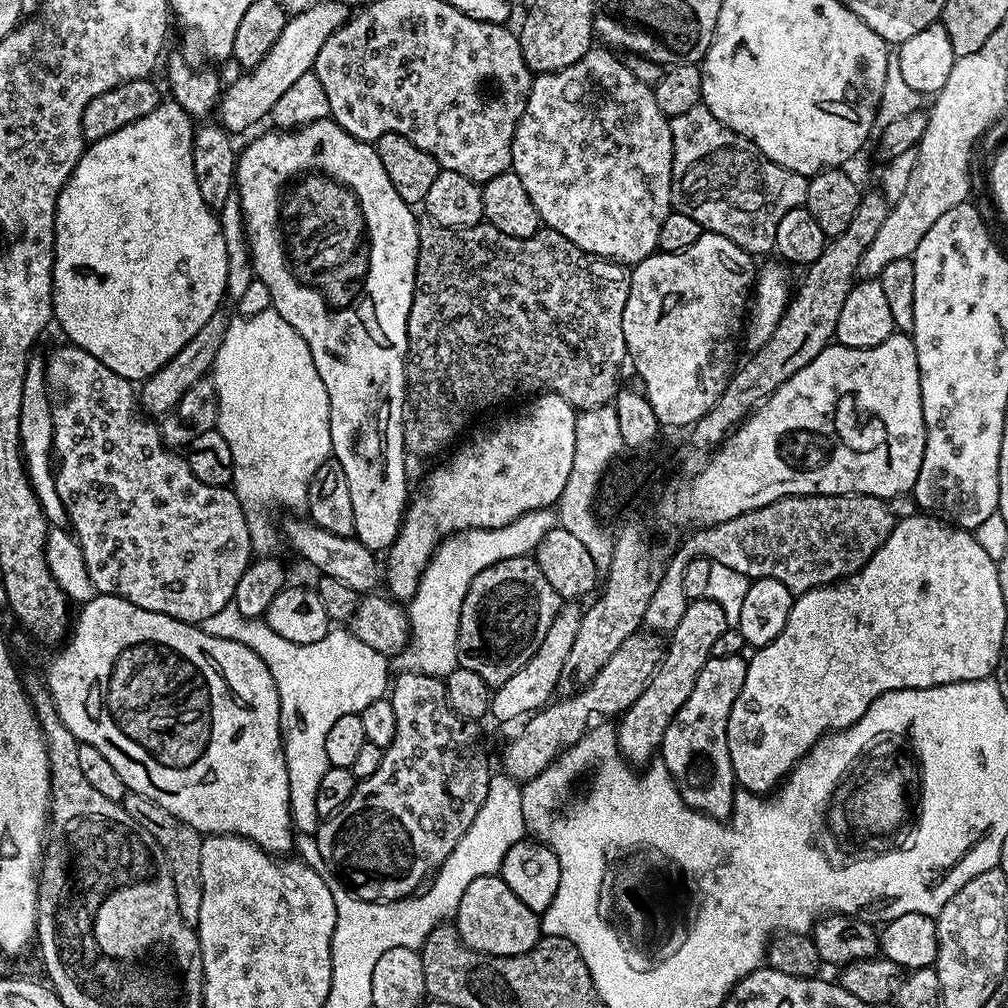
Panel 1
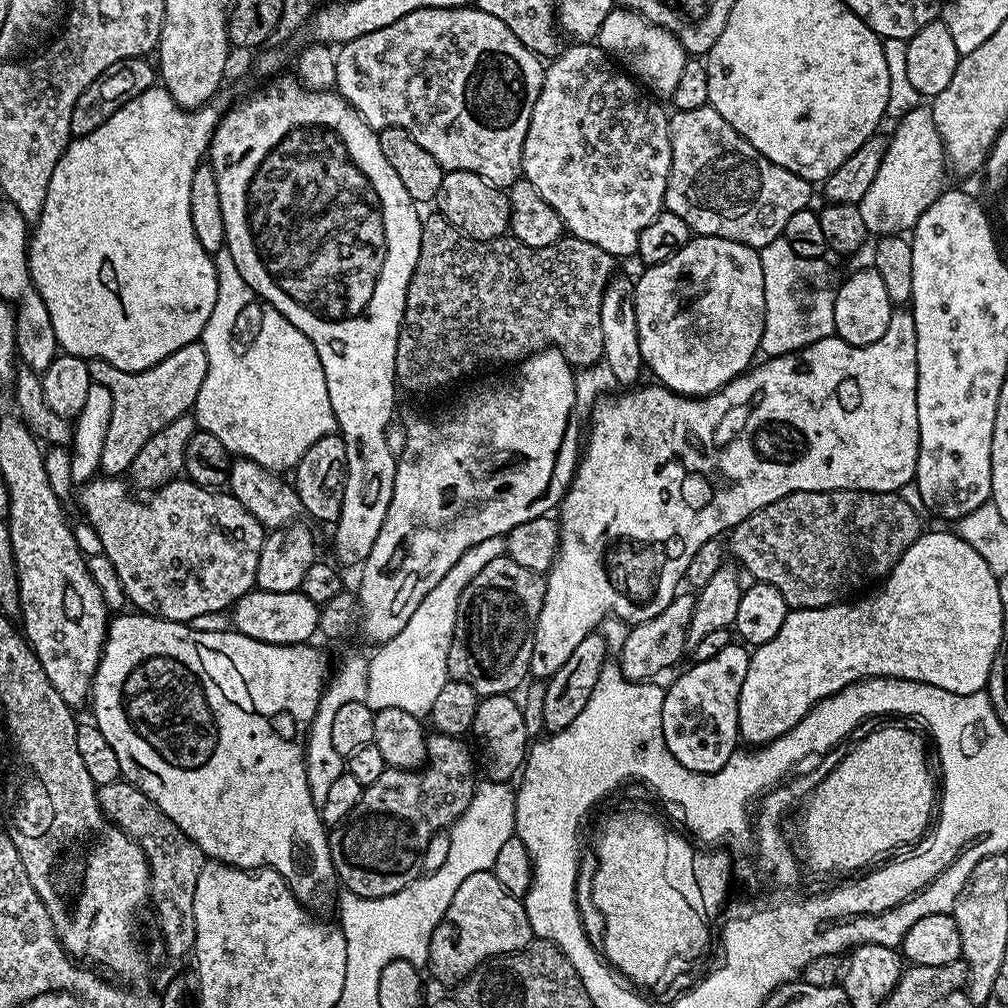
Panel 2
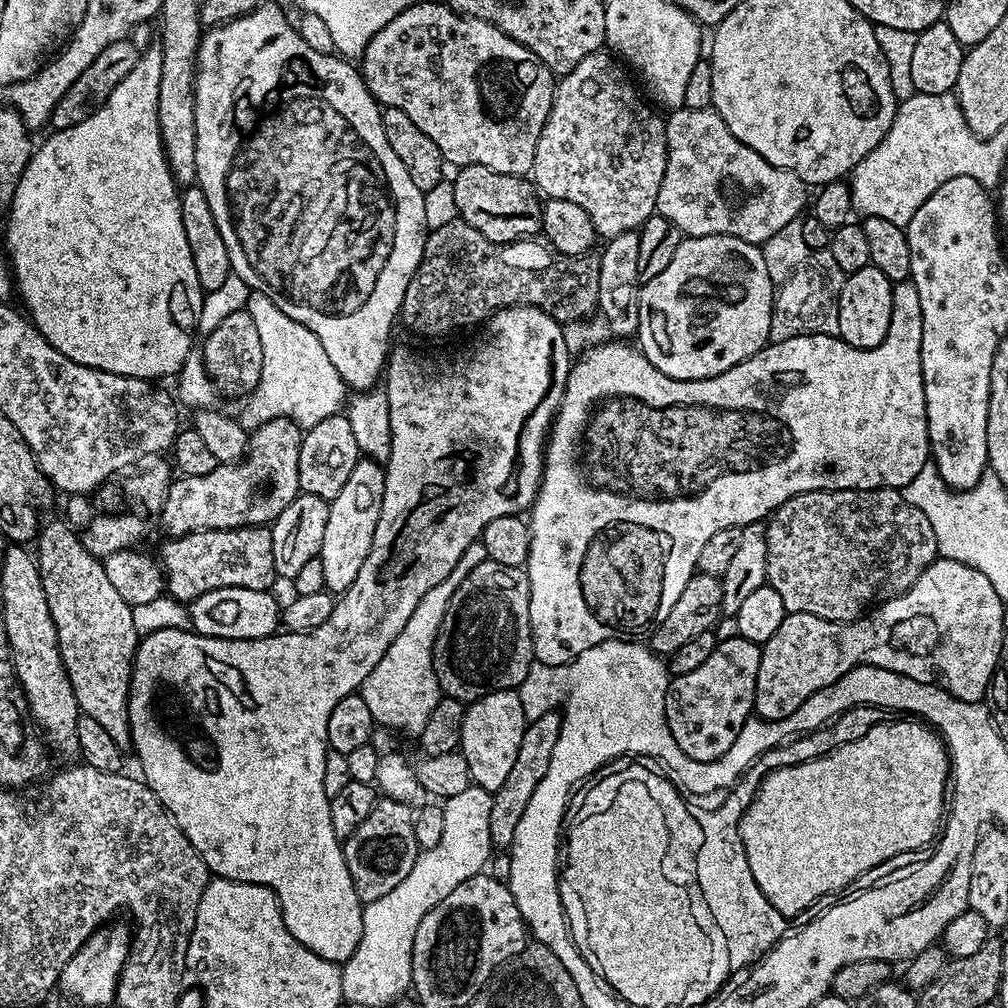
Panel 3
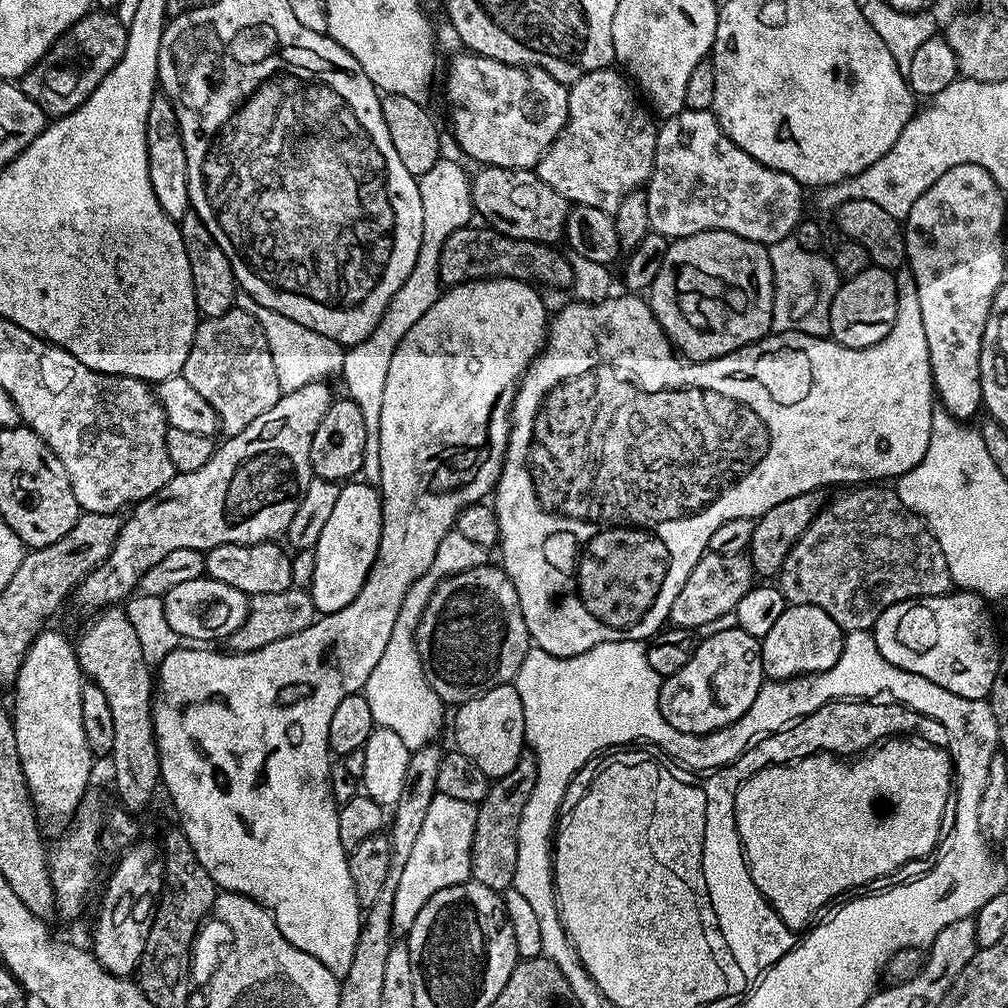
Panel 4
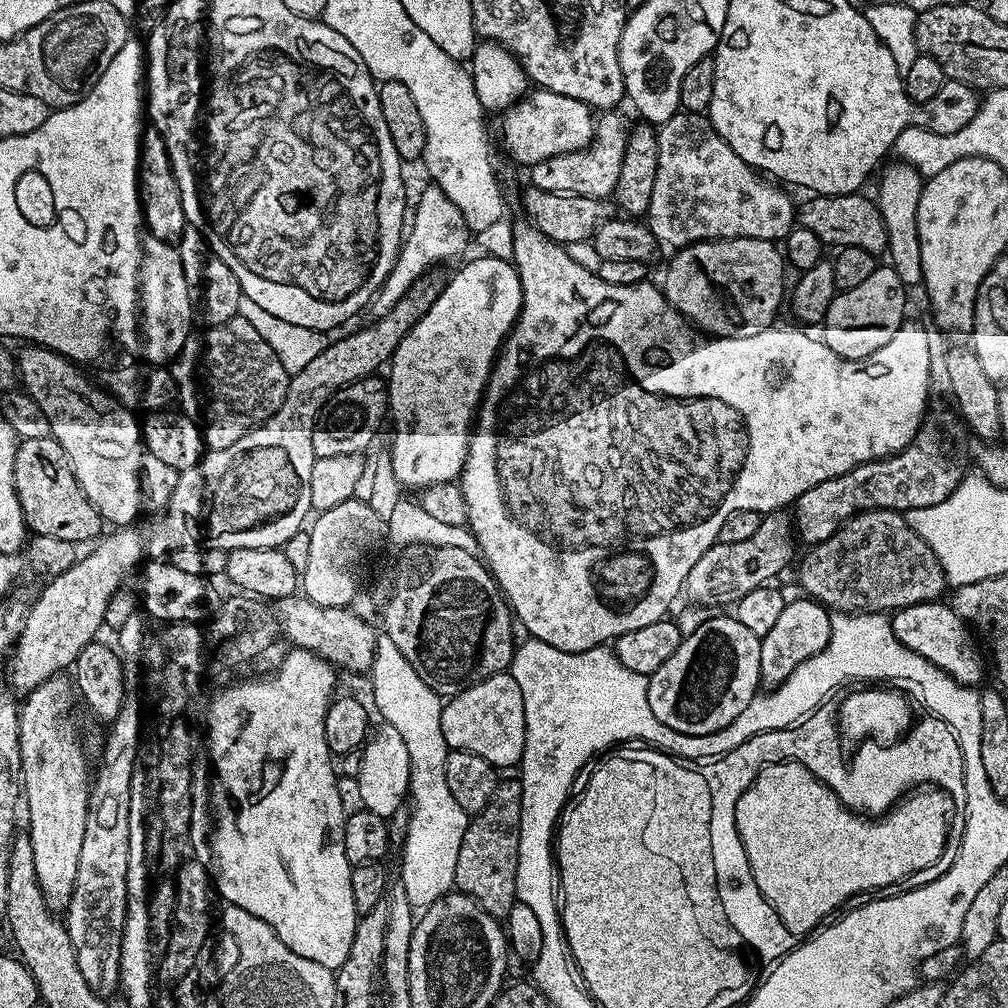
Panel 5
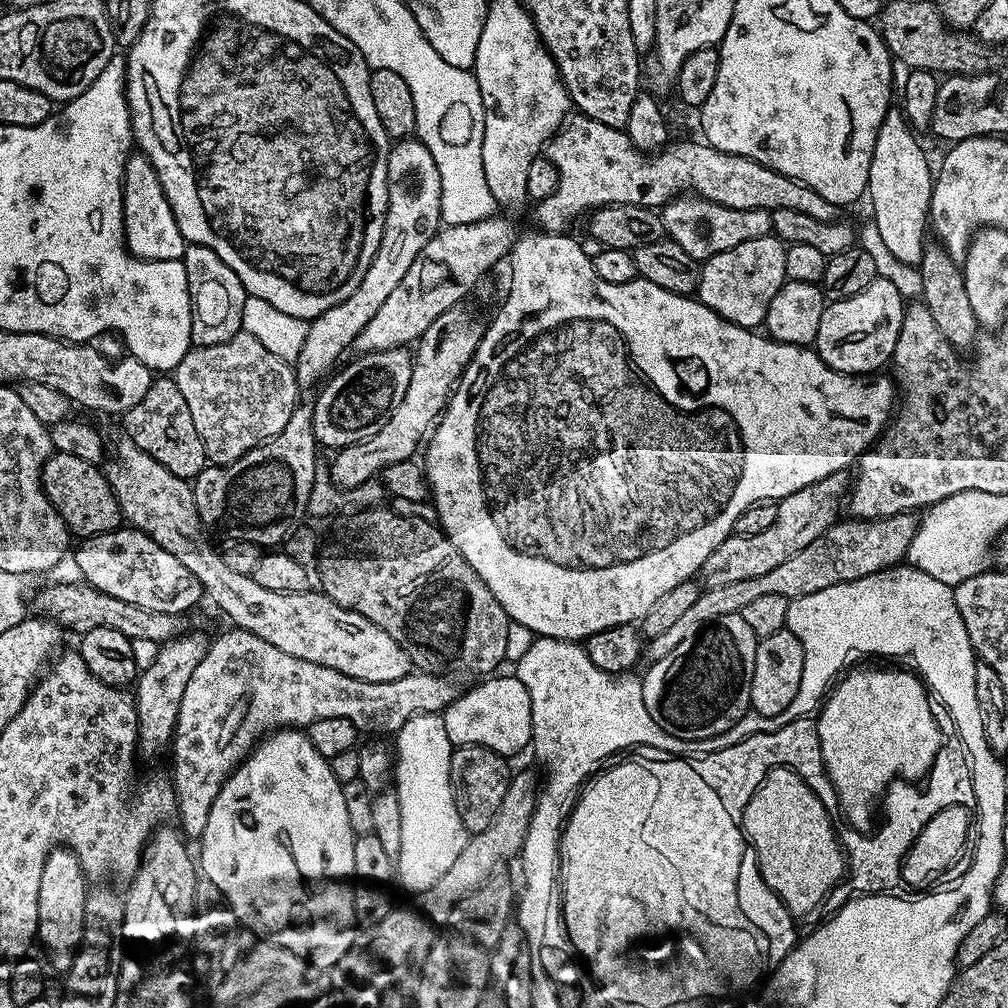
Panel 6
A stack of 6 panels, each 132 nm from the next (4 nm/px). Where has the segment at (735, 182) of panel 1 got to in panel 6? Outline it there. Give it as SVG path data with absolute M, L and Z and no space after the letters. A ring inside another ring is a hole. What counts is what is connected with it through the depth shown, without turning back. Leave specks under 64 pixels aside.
M691 194L677 195L664 205L660 217L667 239L677 243L697 262L709 260L714 254L722 254L722 250L734 250L734 246L742 246L742 242L750 242L750 238L762 238L772 232L769 209L734 210Z

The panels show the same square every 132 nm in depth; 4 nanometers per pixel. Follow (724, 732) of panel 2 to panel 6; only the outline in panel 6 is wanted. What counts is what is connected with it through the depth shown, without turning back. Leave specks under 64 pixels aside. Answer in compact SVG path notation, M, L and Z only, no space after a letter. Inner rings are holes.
M738 612L701 624L698 634L682 638L666 658L647 665L642 698L650 718L683 740L706 739L730 730L752 706L750 682L757 643L754 630Z

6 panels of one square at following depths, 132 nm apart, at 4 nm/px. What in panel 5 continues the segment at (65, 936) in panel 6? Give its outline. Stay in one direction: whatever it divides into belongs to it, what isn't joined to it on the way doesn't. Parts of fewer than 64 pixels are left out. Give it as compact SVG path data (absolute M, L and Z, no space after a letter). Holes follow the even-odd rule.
M63 675L52 676L42 686L27 693L23 697L20 709L20 774L22 777L22 796L28 800L28 828L26 834L30 838L30 846L34 846L34 874L38 878L38 886L42 886L42 894L50 906L50 910L57 914L63 913L68 907L70 898L74 894L74 878L78 878L78 858L82 851L82 837L86 834L86 814L88 813L88 794L90 791L90 768L88 772L88 756L84 753L84 744L80 741L80 732L76 729L76 720L72 717L72 696L74 700L74 684L71 679Z

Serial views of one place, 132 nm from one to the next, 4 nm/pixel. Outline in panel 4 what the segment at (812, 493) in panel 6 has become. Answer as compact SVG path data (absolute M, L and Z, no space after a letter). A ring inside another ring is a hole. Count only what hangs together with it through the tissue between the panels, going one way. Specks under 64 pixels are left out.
M707 551L703 558L690 570L690 578L686 578L686 586L678 590L678 598L674 598L674 606L670 606L669 621L675 627L697 630L720 620L723 616L731 617L736 611L738 602L754 587L752 561L747 555L718 554Z

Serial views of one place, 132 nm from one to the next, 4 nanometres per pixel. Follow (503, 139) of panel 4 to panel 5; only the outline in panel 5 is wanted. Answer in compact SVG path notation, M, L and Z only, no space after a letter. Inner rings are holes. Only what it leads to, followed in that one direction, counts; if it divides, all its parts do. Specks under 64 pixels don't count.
M536 88L521 96L515 104L503 109L501 116L504 116L500 120L504 148L525 166L589 147L596 132L596 124L592 121L593 109L578 102L578 98L566 98L566 94L554 94L545 88Z

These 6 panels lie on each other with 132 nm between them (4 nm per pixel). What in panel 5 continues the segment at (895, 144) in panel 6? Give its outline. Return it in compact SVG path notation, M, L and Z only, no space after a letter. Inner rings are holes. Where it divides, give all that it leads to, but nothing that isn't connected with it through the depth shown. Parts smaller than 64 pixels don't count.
M903 162L895 163L888 169L885 167L879 173L880 189L874 193L874 196L878 201L882 218L886 222L888 235L886 256L892 259L889 260L891 268L896 271L898 278L906 286L919 285L924 275L922 274L922 252L918 242L918 202L924 189L924 180L910 165Z

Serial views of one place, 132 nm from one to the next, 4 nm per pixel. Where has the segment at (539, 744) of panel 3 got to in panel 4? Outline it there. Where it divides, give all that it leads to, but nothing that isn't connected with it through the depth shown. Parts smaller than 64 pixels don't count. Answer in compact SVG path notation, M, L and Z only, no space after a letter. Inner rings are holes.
M526 750L515 764L514 770L502 778L491 781L486 798L476 809L474 822L474 842L472 843L472 879L482 886L490 886L490 890L503 894L514 882L514 870L518 866L518 826L522 822L522 810L526 802L530 802L530 794L534 791L534 782L538 782L538 766L531 750Z

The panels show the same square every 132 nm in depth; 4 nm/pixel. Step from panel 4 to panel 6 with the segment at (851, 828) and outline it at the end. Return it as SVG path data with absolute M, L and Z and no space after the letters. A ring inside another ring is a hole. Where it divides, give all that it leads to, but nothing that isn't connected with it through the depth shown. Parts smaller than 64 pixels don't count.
M791 766L770 769L744 807L744 835L756 855L762 878L796 918L814 911L831 894L832 887L846 876L844 849L836 838L834 820L828 816L831 816L830 809L825 806L821 793L810 790L808 783ZM946 806L946 810L938 810L930 822L918 834L918 838L912 844L912 849L908 851L908 857L904 859L904 864L900 867L901 881L916 890L936 890L941 886L955 885L957 880L962 879L968 872L970 863L970 841L974 836L974 816L966 806Z

